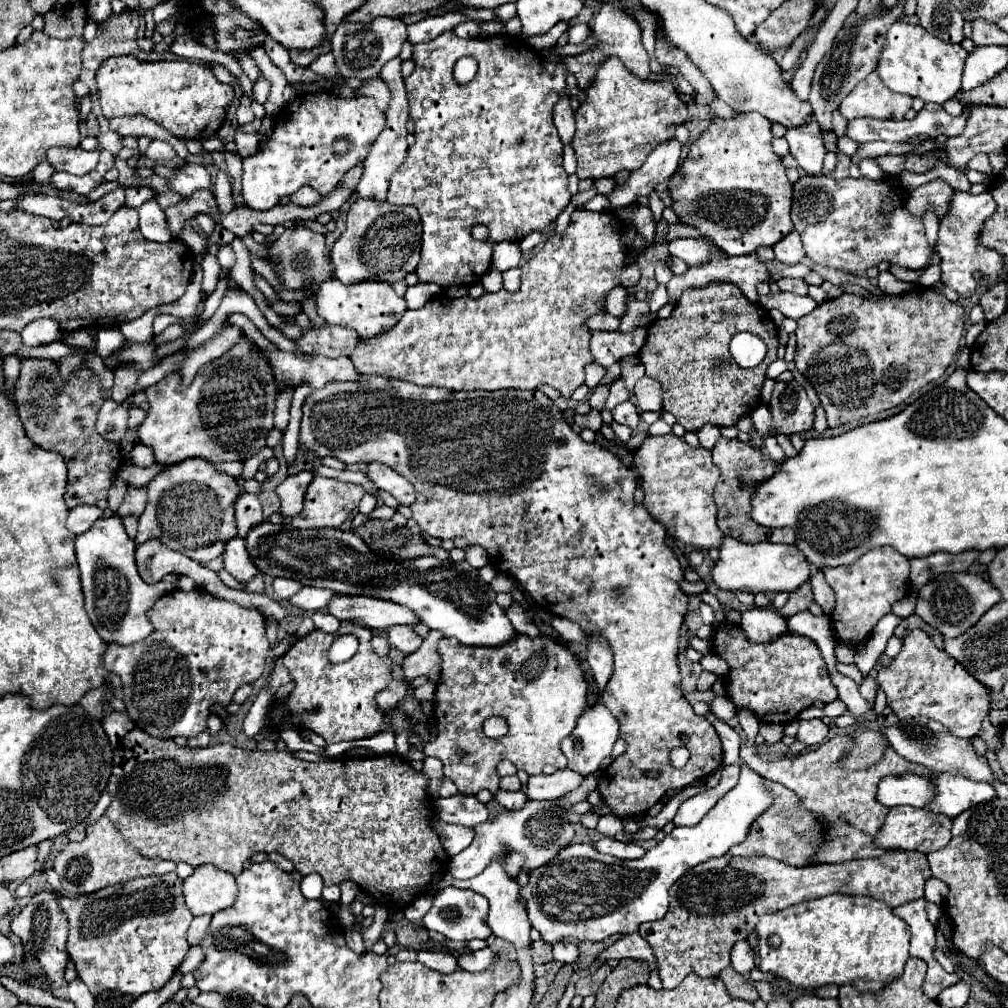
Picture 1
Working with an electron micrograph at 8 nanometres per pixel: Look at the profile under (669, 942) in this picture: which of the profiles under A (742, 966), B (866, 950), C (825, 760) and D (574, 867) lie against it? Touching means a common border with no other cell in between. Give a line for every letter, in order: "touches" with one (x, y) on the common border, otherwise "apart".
A: touches (731, 949)
B: touches (821, 897)
C: touches (850, 859)
D: touches (672, 885)

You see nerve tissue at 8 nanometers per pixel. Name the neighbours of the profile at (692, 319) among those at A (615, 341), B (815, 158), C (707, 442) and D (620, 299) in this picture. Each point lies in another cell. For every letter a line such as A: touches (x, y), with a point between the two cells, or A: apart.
A: touches (643, 343)
B: apart
C: touches (708, 423)
D: apart

